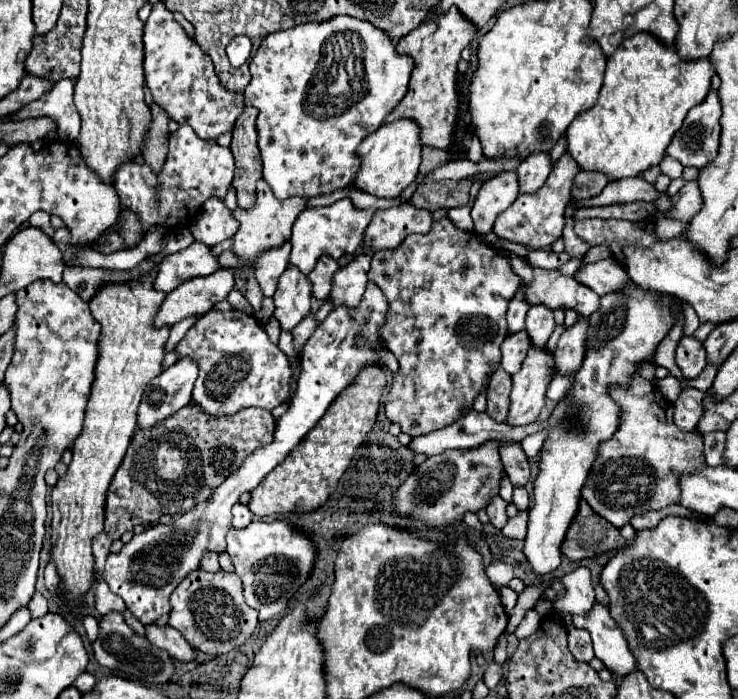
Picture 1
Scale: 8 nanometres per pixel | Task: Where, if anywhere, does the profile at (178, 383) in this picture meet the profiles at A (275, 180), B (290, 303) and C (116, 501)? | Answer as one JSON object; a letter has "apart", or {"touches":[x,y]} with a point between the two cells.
{"A":"apart","B":"apart","C":{"touches":[164,419]}}

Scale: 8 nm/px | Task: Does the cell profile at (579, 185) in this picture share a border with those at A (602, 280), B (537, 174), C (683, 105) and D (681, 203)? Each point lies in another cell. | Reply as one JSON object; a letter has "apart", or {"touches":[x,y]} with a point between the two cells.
{"A":"apart","B":"apart","C":{"touches":[597,171]},"D":"apart"}

